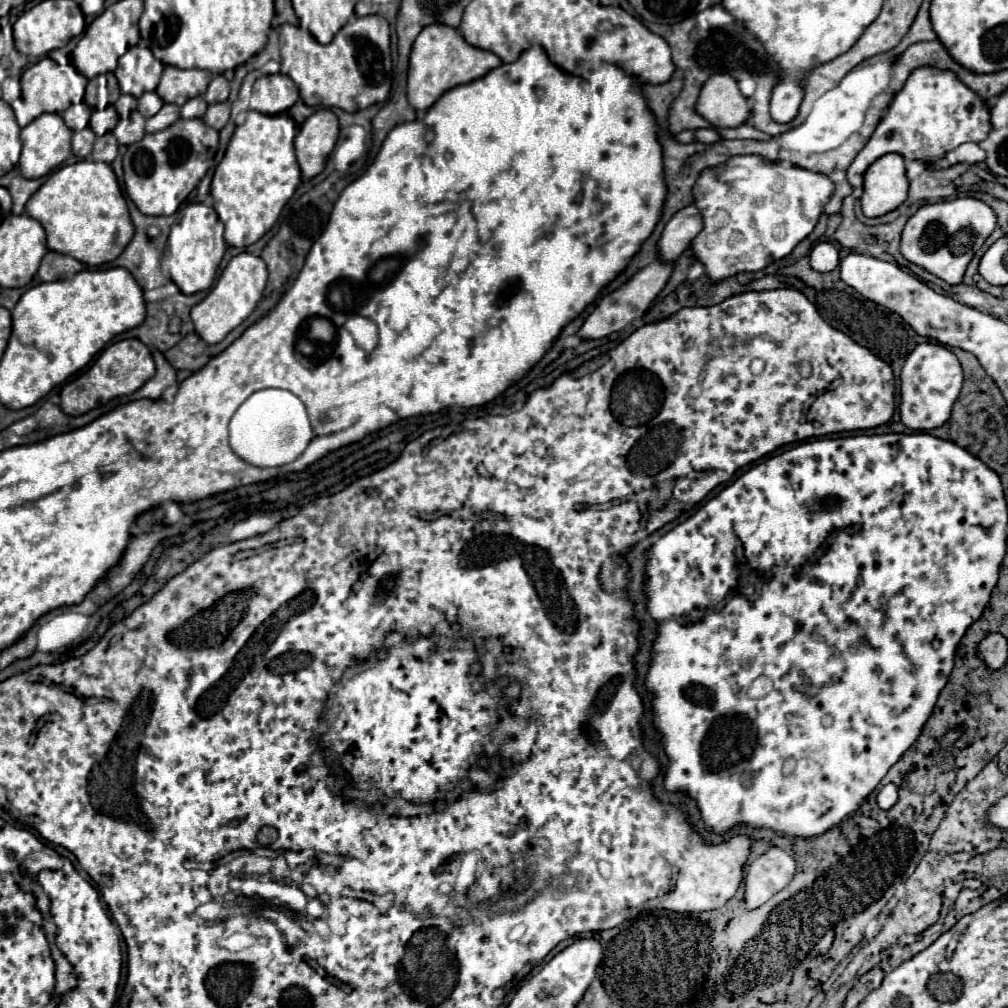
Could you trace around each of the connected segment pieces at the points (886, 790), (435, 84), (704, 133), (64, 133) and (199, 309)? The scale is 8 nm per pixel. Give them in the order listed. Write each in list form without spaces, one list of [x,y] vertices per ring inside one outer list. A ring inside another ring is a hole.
[[[886,784],[880,792],[878,792],[878,798],[876,798],[878,806],[882,810],[890,810],[896,802],[898,802],[898,788],[894,784]]]
[[[430,24],[418,34],[412,46],[410,66],[408,66],[408,102],[414,110],[424,112],[446,90],[460,84],[468,84],[474,78],[482,78],[484,74],[498,68],[500,64],[502,60],[496,54],[470,46],[456,28],[446,24]]]
[[[706,128],[706,130],[698,130],[698,132],[696,132],[696,140],[698,140],[698,142],[704,142],[704,144],[714,144],[714,142],[720,142],[722,136],[720,136],[716,130]]]
[[[44,113],[21,129],[20,172],[24,178],[42,178],[70,156],[72,130],[58,113]]]
[[[248,252],[234,256],[228,262],[228,266],[222,270],[222,274],[220,274],[216,286],[210,290],[210,294],[202,302],[198,302],[190,312],[194,328],[200,334],[200,338],[206,340],[208,344],[216,344],[230,330],[234,330],[238,324],[242,324],[250,316],[250,312],[256,308],[258,300],[262,298],[266,280],[268,280],[268,270],[266,270],[266,264],[262,258],[252,256]]]

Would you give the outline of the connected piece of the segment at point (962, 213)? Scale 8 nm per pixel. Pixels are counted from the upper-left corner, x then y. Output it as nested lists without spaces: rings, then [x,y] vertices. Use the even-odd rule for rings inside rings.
[[[956,198],[948,202],[924,204],[912,218],[908,218],[902,238],[900,238],[900,254],[938,276],[940,280],[956,286],[962,284],[964,272],[972,260],[972,256],[980,250],[984,240],[992,234],[996,226],[996,214],[990,206],[976,198]]]

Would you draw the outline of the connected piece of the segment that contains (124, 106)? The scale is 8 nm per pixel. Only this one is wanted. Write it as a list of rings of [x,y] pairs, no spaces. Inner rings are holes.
[[[120,96],[118,102],[116,102],[116,110],[120,114],[120,118],[128,118],[130,112],[136,110],[136,98],[134,96]]]

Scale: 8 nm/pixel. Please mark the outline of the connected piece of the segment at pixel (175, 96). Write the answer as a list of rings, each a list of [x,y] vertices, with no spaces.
[[[166,66],[162,80],[156,88],[156,94],[170,104],[182,106],[186,100],[202,96],[206,92],[212,74],[208,70],[182,70],[174,66]]]

